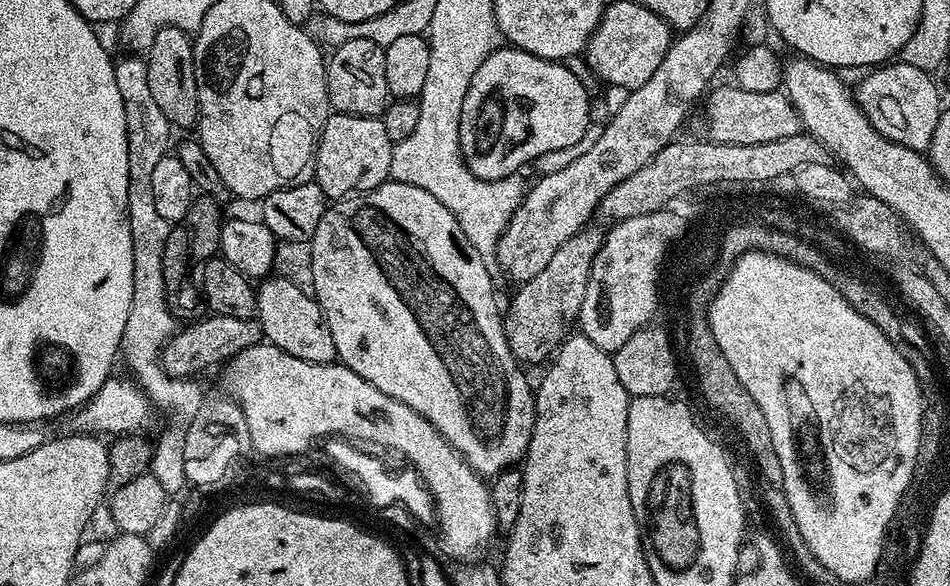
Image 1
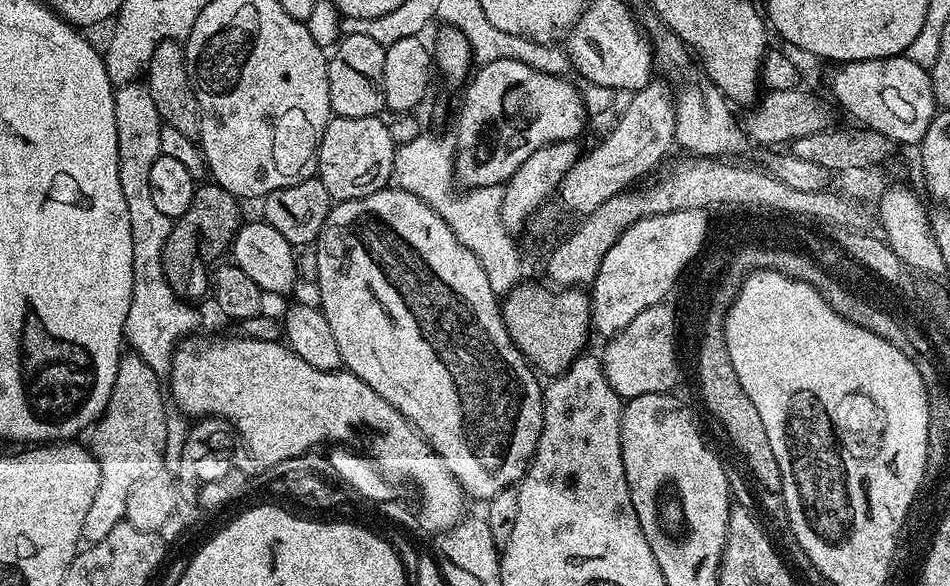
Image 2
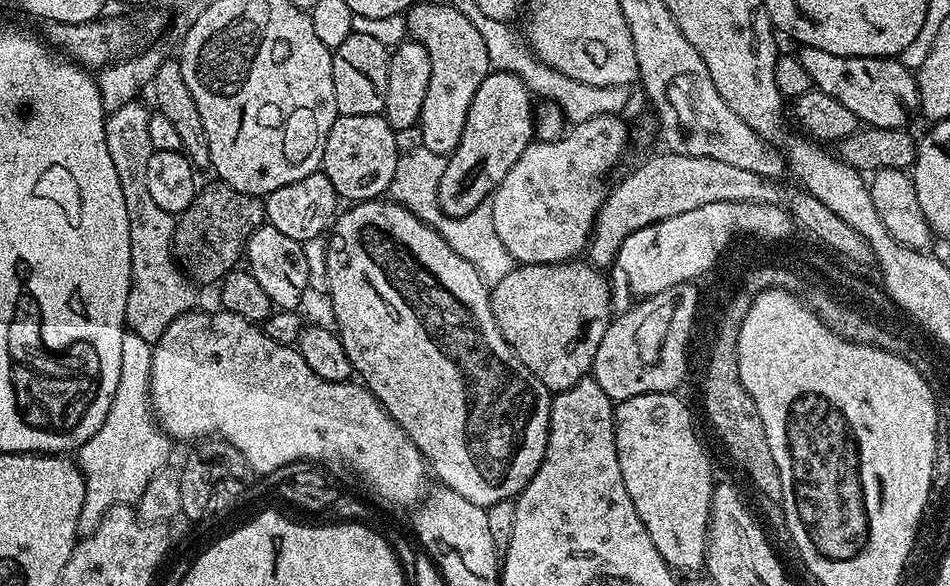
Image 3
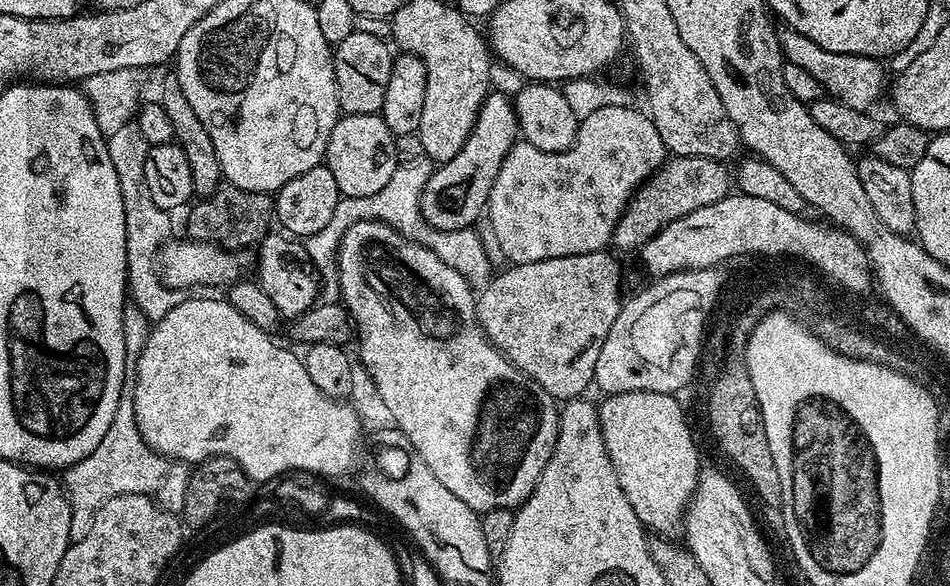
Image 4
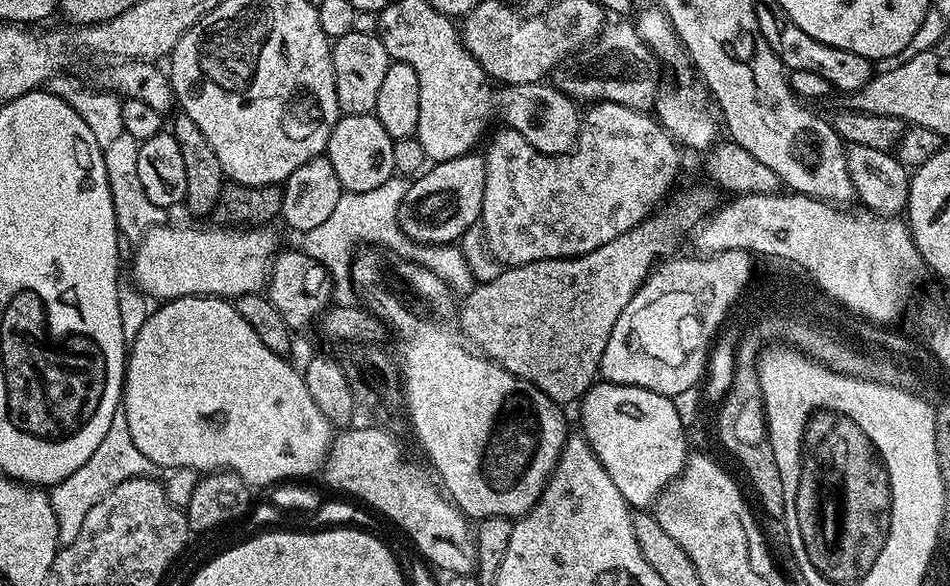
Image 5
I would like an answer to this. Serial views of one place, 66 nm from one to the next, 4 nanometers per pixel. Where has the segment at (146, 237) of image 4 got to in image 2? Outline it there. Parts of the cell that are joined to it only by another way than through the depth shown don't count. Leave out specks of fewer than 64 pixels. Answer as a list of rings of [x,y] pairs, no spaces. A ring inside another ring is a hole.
[[[133,82],[117,87],[114,98],[114,118],[118,126],[118,182],[122,182],[122,194],[126,198],[126,211],[130,213],[130,238],[134,250],[132,263],[132,297],[130,310],[126,314],[124,323],[124,338],[127,347],[150,366],[156,377],[164,378],[172,370],[172,353],[177,344],[189,334],[195,333],[200,324],[191,303],[180,299],[175,290],[170,286],[166,274],[162,270],[162,250],[166,246],[166,238],[170,234],[174,223],[173,217],[162,214],[158,206],[154,206],[154,197],[150,190],[150,169],[160,154],[160,129],[162,121],[158,114],[158,106],[154,106],[154,98],[150,98],[147,83]]]

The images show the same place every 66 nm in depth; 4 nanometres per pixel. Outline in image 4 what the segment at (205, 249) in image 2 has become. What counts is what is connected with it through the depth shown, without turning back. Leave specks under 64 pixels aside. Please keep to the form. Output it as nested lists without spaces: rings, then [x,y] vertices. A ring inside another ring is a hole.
[[[221,186],[214,194],[197,199],[187,212],[187,235],[191,239],[216,244],[220,248],[229,250],[248,247],[251,249],[269,235],[271,228],[268,227],[276,220],[276,201],[266,192],[251,192],[241,188]]]

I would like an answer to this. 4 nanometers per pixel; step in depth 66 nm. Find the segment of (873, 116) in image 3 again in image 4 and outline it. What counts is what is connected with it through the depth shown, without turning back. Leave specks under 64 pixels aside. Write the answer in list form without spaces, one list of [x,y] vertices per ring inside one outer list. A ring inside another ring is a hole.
[[[784,30],[779,33],[778,36],[780,42],[781,53],[789,64],[800,67],[802,70],[807,70],[813,78],[818,78],[818,82],[823,86],[825,93],[831,99],[837,100],[839,104],[845,104],[850,106],[854,110],[862,110],[863,112],[869,111],[880,100],[880,95],[885,95],[886,92],[886,80],[884,84],[884,70],[885,65],[881,63],[875,56],[859,56],[858,54],[842,54],[841,52],[835,52],[834,50],[826,50],[825,48],[819,48],[814,42],[810,42],[810,38],[806,38],[802,34],[791,30]]]

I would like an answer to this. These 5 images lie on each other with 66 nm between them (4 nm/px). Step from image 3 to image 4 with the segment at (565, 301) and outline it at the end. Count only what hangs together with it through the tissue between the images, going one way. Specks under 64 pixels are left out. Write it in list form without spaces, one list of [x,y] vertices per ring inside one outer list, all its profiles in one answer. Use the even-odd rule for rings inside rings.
[[[605,250],[512,264],[505,272],[497,271],[492,281],[479,289],[476,314],[488,341],[557,402],[583,397],[587,393],[584,391],[593,387],[602,342],[606,342],[606,334],[610,334],[610,326],[614,326],[614,318],[618,318],[620,313],[620,264],[611,254]]]

